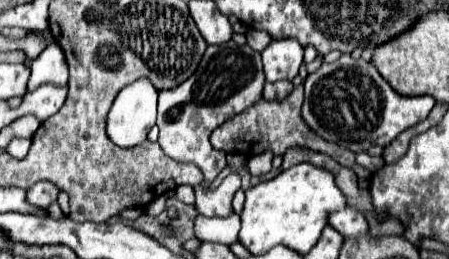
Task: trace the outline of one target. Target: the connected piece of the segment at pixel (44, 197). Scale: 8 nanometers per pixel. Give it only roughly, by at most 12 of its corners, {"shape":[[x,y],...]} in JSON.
{"shape":[[42,180],[28,190],[30,204],[48,208],[60,188]]}

